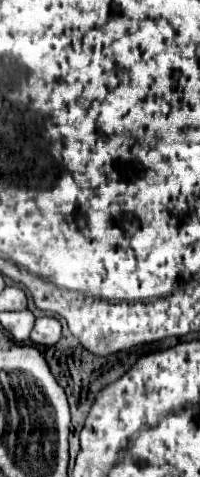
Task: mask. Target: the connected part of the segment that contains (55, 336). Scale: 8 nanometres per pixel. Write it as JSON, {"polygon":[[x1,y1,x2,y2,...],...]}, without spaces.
{"polygon":[[40,317,30,335,36,345,56,345,60,339,60,321,54,317]]}

